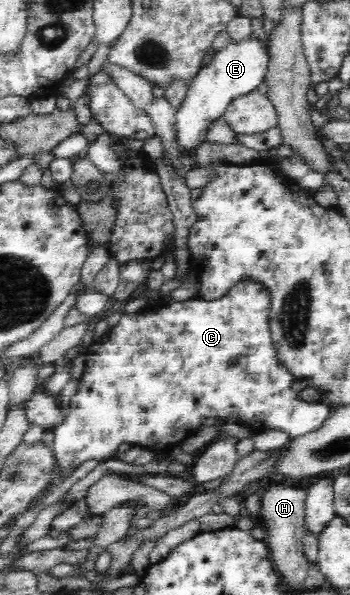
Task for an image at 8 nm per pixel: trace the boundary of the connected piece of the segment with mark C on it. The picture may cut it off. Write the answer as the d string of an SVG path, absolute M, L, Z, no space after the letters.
M238 282L230 288L229 292L222 298L216 301L206 301L203 299L195 299L185 302L160 303L157 306L149 307L142 310L138 314L123 313L119 322L109 328L109 330L94 340L85 350L85 369L83 375L79 379L80 386L76 396L72 396L69 401L69 408L66 412L66 420L58 426L54 432L54 457L58 459L60 467L69 467L70 465L80 465L85 460L95 459L99 462L115 458L116 450L121 443L127 442L130 445L143 446L153 452L166 452L180 443L193 431L200 427L201 422L207 418L220 418L222 420L236 417L240 419L242 426L254 429L260 432L264 429L281 430L288 434L289 438L318 430L322 423L328 418L331 410L328 405L316 402L307 403L306 401L298 400L298 391L292 389L294 384L293 376L275 359L275 352L271 345L270 329L267 320L267 312L270 305L270 293L263 288L261 284L255 282Z

